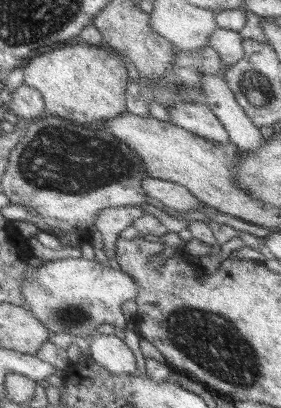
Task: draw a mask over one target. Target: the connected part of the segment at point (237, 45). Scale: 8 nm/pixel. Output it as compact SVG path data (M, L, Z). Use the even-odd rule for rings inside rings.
M219 26L216 31L213 31L209 39L209 46L220 52L222 64L224 65L221 70L223 77L225 77L226 71L231 66L244 58L246 53L244 51L244 40L245 38L241 36L241 33L234 30L225 30Z

